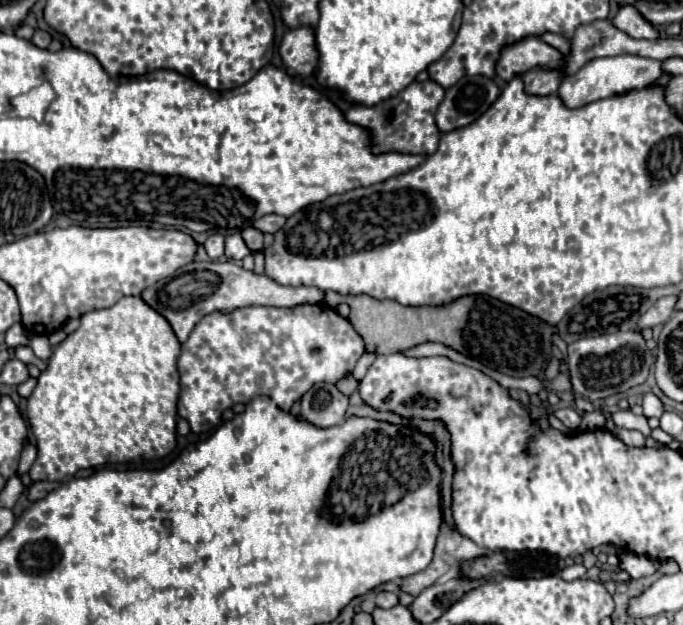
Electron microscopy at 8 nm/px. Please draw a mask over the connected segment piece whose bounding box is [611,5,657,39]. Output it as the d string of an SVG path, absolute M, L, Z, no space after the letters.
M627 5L627 7L621 7L619 9L619 13L611 19L611 23L619 29L619 31L623 31L623 33L627 33L627 35L631 35L631 37L637 37L637 39L655 39L657 37L657 31L653 29L653 25L651 23L647 23L643 17L641 17L641 13L635 9L635 7L631 7L631 5Z

